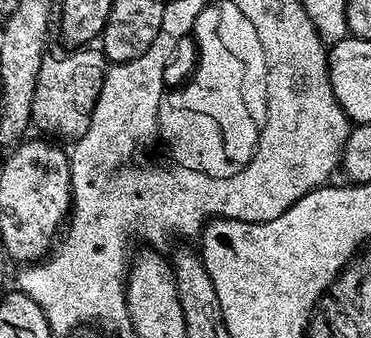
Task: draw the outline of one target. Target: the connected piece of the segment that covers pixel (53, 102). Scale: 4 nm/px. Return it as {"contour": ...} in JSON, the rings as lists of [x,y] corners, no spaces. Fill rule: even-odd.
{"contour":[[[82,47],[69,53],[72,54],[62,59],[47,60],[40,69],[32,99],[31,122],[44,132],[41,134],[75,141],[88,131],[108,60],[103,50],[96,47]]]}

